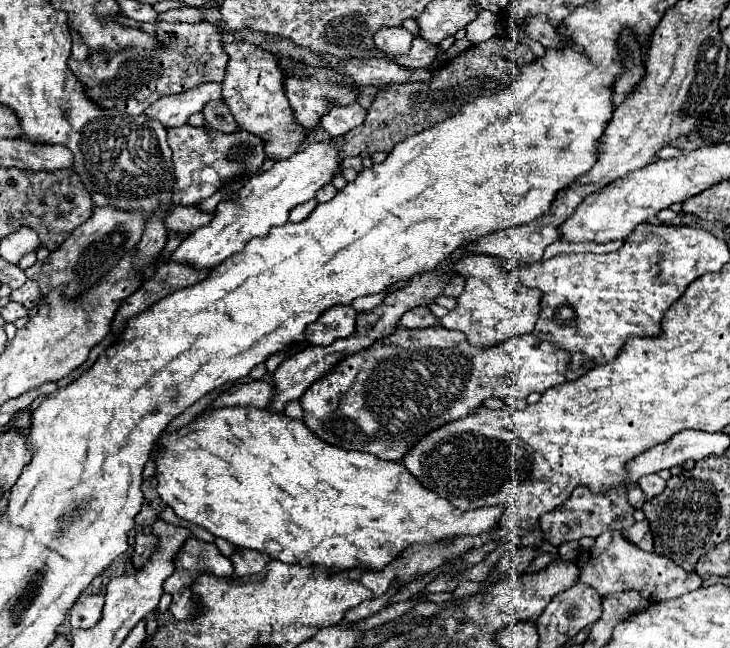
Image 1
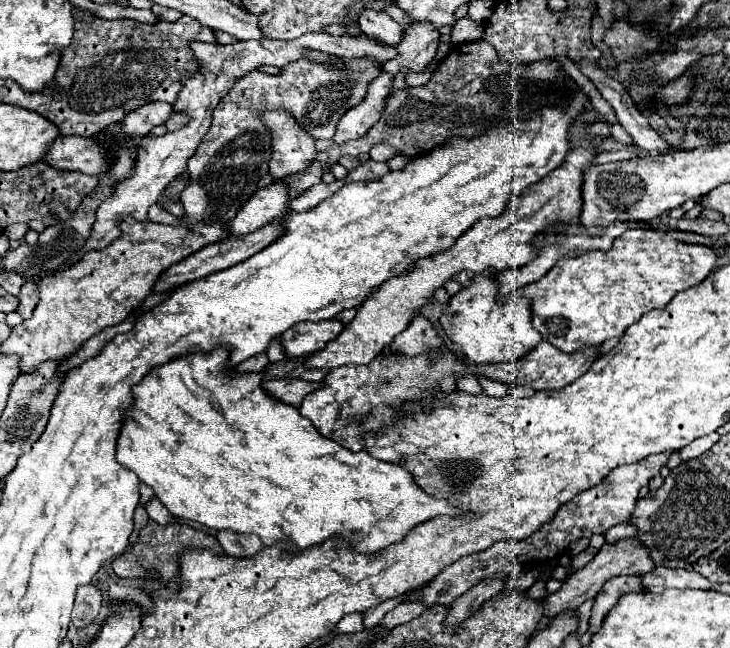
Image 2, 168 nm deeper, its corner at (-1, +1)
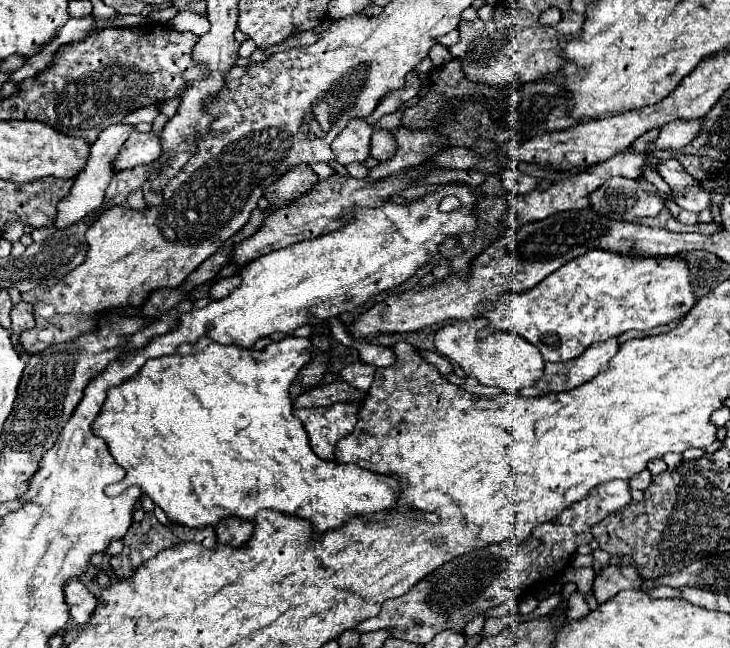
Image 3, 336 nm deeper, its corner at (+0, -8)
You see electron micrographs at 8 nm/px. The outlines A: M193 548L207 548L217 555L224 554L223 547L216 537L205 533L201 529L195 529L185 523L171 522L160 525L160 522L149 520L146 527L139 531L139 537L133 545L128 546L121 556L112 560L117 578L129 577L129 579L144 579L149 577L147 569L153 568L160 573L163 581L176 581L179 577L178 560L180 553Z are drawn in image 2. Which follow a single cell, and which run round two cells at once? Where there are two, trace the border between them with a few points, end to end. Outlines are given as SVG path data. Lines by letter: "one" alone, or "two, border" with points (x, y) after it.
A: one

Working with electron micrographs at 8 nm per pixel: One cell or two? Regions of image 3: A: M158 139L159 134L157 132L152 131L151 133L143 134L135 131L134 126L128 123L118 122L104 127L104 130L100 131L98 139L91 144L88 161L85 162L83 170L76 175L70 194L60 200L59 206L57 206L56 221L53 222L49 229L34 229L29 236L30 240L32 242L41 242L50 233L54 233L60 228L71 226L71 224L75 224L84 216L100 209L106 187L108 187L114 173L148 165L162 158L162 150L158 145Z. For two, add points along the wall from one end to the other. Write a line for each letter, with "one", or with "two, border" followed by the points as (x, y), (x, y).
A: two, border (134, 131), (128, 135), (111, 159), (111, 169), (115, 172)

